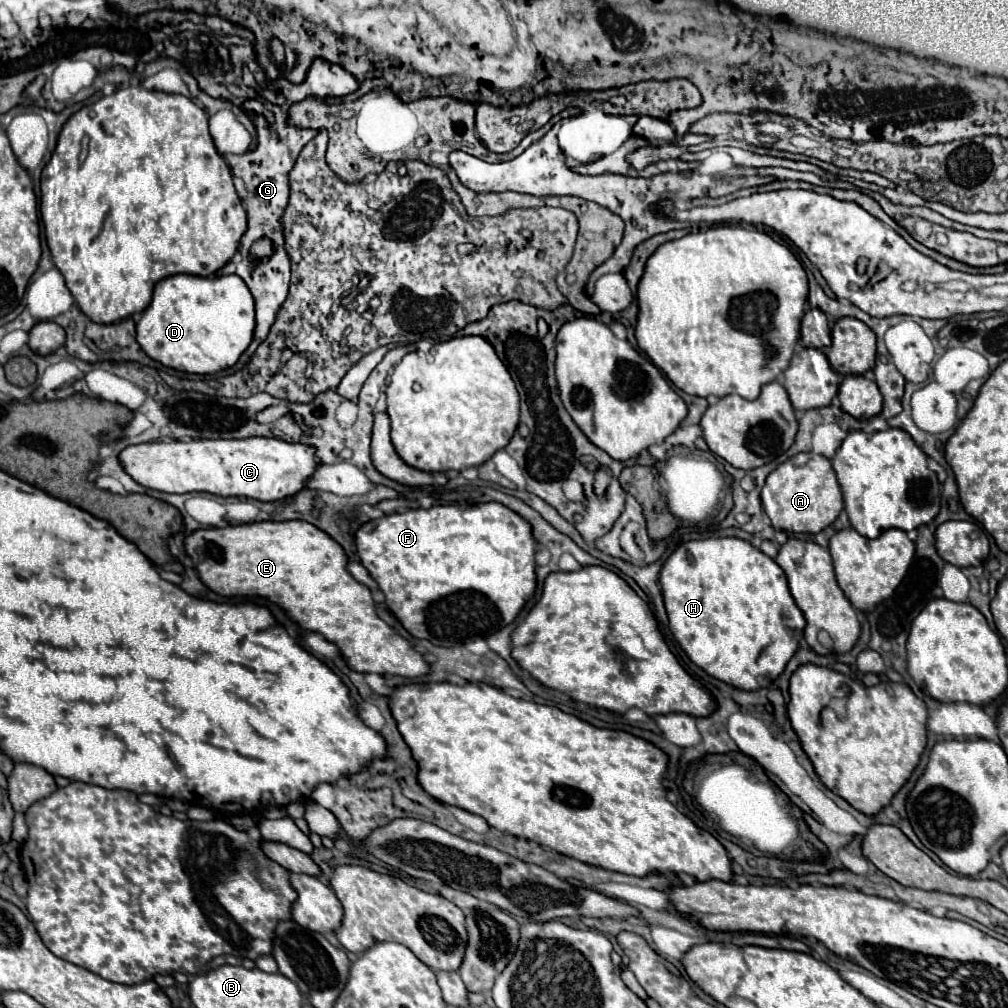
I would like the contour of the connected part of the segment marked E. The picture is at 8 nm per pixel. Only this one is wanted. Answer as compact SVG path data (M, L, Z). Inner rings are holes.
M305 520L289 522L255 522L239 524L227 528L205 528L193 532L185 540L187 554L197 562L199 578L219 596L261 596L279 606L283 606L299 626L311 632L323 634L329 642L337 644L349 668L357 672L375 672L375 674L395 674L403 678L417 678L429 672L429 662L403 638L399 636L385 620L379 618L371 590L359 584L347 572L347 554L345 550L323 530L311 526Z

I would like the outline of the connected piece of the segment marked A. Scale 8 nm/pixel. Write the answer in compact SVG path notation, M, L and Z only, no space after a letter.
M799 452L779 464L765 480L761 502L773 528L807 534L821 532L843 510L843 496L831 460L813 452Z

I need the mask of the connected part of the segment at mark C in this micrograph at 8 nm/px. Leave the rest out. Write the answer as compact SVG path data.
M241 438L241 440L159 440L129 446L119 454L119 460L127 474L161 492L185 494L207 492L215 496L253 498L261 502L275 502L295 496L307 486L311 474L315 474L319 460L315 448L299 442L285 442L279 438Z

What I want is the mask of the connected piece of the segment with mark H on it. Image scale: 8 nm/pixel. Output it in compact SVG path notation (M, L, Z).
M705 538L679 544L659 572L659 584L669 616L669 628L685 654L713 678L741 690L759 690L771 684L795 654L803 638L805 618L791 598L781 566L741 538Z

